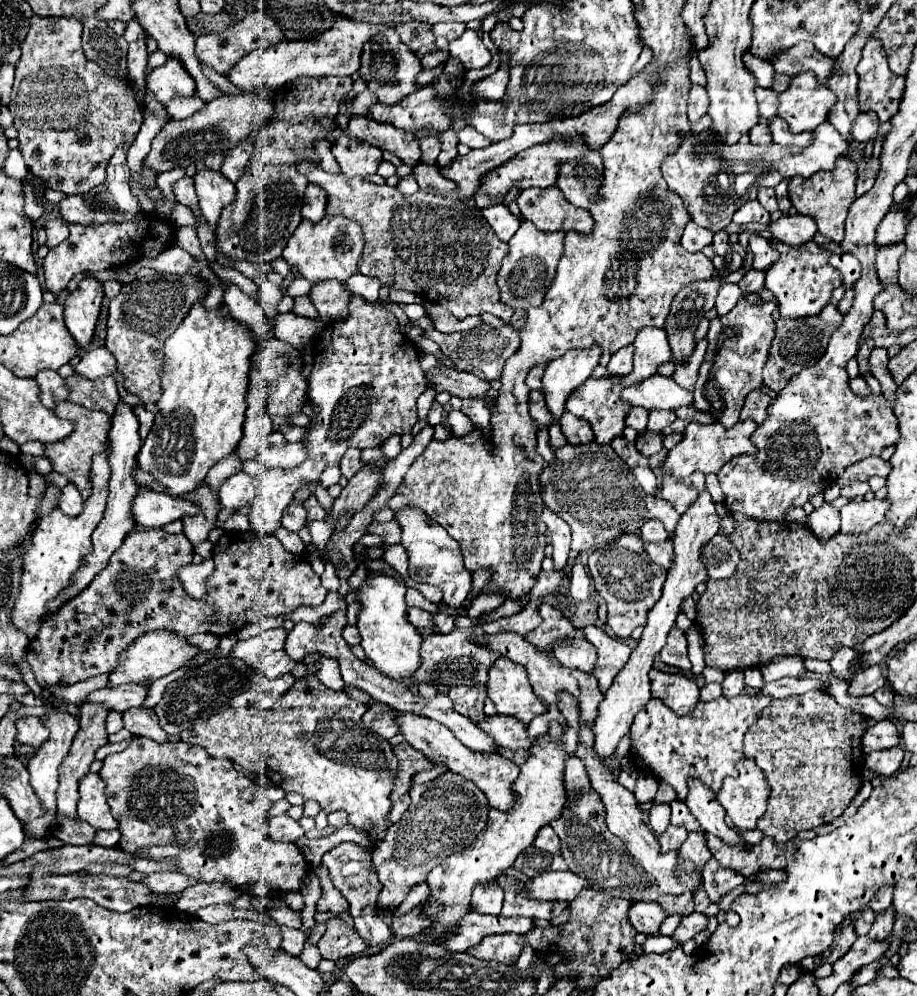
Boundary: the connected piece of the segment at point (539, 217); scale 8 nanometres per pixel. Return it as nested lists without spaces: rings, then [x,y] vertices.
[[[557,186],[551,188],[527,188],[517,198],[523,220],[533,222],[543,232],[581,232],[591,234],[593,220],[589,210],[575,208],[563,196]]]

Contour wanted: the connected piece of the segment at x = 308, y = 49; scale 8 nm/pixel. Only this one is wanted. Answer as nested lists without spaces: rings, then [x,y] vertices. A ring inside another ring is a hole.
[[[339,18],[327,32],[311,40],[281,40],[279,44],[253,50],[245,54],[225,76],[227,80],[239,88],[241,92],[251,92],[257,88],[273,88],[279,90],[287,82],[299,76],[351,76],[359,70],[359,58],[363,44],[377,32],[381,32],[383,24],[369,24],[357,22],[349,18]]]

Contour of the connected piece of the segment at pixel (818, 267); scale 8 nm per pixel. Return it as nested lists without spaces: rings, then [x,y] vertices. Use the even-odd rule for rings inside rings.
[[[775,242],[775,244],[781,258],[777,260],[777,264],[773,264],[767,270],[765,286],[777,298],[781,316],[783,318],[815,316],[815,312],[821,312],[829,304],[831,292],[843,284],[841,272],[829,264],[829,258],[833,256],[833,252],[821,248],[817,242],[807,244],[807,248],[791,248],[783,242]]]

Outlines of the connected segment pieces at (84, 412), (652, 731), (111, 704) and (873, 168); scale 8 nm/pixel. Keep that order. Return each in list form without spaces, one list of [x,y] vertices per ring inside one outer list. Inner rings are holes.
[[[63,402],[63,404],[55,406],[53,412],[59,418],[65,418],[69,422],[75,422],[75,428],[63,440],[59,440],[55,444],[43,444],[45,446],[45,456],[51,460],[53,470],[59,472],[59,474],[65,474],[69,478],[69,482],[77,486],[77,490],[81,492],[83,500],[87,500],[91,496],[91,482],[89,482],[91,460],[93,460],[93,454],[105,450],[107,432],[111,428],[111,416],[107,416],[103,410],[87,410],[87,408],[75,406],[71,402]]]
[[[741,694],[735,698],[717,698],[711,702],[698,702],[695,712],[687,716],[677,716],[667,710],[661,700],[651,698],[647,706],[643,706],[633,720],[631,726],[631,748],[633,760],[639,768],[649,768],[659,780],[667,780],[675,790],[677,798],[685,800],[687,796],[687,780],[699,778],[713,792],[719,790],[723,778],[735,772],[735,762],[743,758],[743,736],[749,726],[757,720],[759,712],[767,708],[771,700],[767,696],[749,696]]]
[[[123,684],[119,688],[107,686],[103,690],[89,694],[87,702],[99,702],[99,704],[105,704],[107,708],[111,708],[111,710],[125,712],[127,708],[141,706],[147,698],[147,692],[149,692],[149,686],[145,686],[145,684]]]
[[[869,158],[869,160],[857,160],[857,196],[863,196],[873,180],[875,180],[875,172],[879,172],[879,160],[877,158]]]

